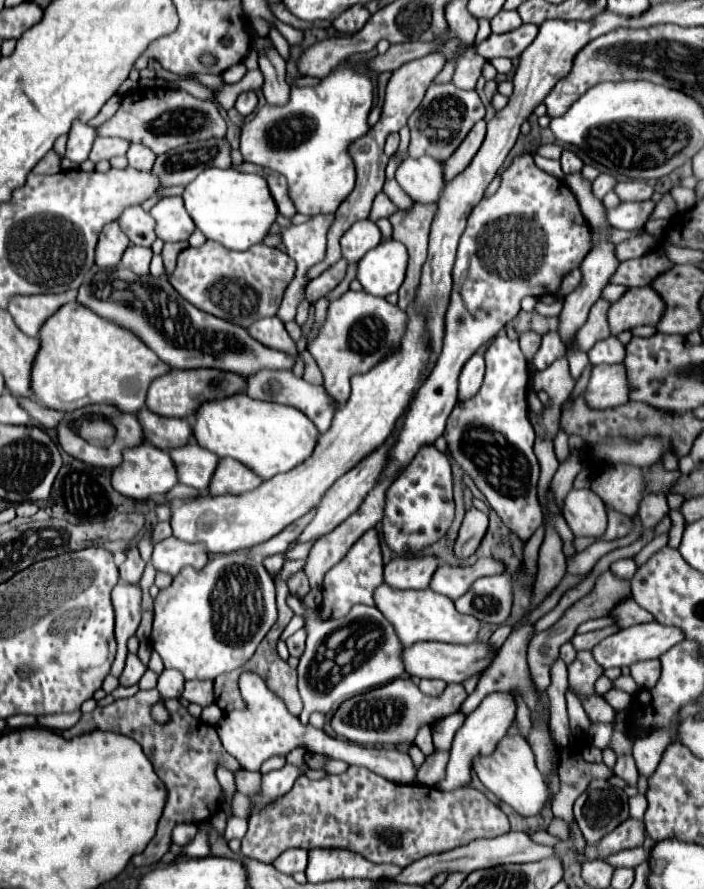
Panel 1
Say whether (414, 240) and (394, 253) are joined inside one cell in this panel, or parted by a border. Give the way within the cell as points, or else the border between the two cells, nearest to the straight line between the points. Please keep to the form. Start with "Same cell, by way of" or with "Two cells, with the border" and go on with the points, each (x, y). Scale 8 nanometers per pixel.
Two cells, with the border (391, 239), (404, 244), (408, 252), (406, 276), (398, 293)

